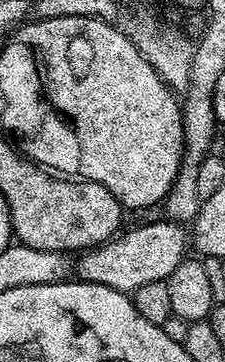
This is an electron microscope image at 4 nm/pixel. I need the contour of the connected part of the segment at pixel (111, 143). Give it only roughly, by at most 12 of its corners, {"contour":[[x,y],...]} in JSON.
{"contour":[[116,24],[19,29],[81,171],[126,210],[183,169],[182,102]]}

